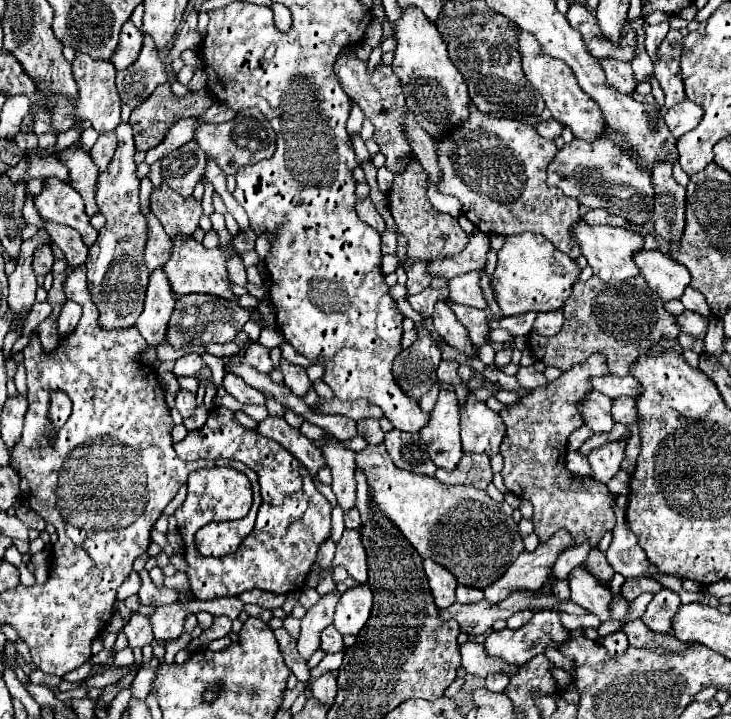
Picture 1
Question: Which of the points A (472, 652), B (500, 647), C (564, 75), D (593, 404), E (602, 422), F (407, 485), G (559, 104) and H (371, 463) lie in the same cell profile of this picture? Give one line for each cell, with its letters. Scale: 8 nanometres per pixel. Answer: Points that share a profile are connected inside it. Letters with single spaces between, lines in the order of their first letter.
A
B
C G
D E
F H

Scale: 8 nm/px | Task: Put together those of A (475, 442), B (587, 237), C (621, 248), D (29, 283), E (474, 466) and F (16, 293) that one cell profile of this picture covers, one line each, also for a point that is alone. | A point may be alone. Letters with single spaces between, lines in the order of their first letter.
A
B C
D F
E

